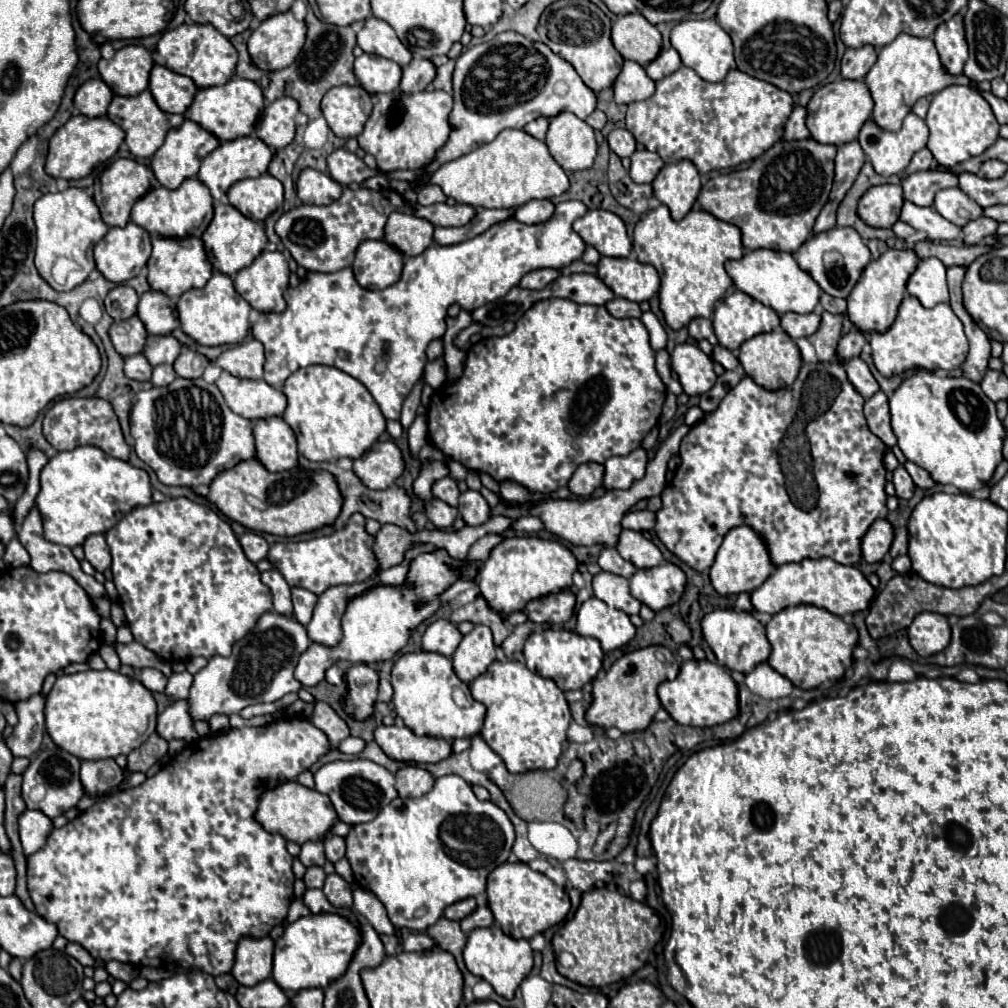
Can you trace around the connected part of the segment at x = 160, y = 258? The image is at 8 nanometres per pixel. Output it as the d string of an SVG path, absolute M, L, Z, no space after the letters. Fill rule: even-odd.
M153 238L153 252L151 258L147 260L147 282L153 290L159 290L163 294L167 294L169 298L179 298L183 292L191 290L191 288L205 288L213 268L209 264L209 258L203 250L203 244L195 244L193 248L183 246L179 240L175 238Z

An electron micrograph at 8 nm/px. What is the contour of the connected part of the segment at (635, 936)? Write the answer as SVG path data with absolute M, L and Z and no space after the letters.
M595 888L581 896L581 904L571 920L567 920L553 936L555 954L571 952L575 956L573 968L559 968L559 972L583 986L601 988L619 982L637 972L649 952L655 948L663 934L659 916L647 904L621 894L619 890Z

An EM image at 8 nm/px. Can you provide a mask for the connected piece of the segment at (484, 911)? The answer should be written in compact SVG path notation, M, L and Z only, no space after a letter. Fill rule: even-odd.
M483 904L483 906L477 906L475 912L469 914L465 920L461 920L461 930L465 934L469 934L475 928L483 928L483 926L491 926L491 924L493 924L493 914L491 914L489 906Z

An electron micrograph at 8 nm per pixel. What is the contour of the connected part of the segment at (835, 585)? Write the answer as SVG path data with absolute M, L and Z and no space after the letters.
M829 558L819 560L801 560L801 562L789 562L783 566L777 566L771 576L755 590L751 592L751 600L757 612L777 614L783 608L799 606L799 604L813 604L817 608L825 608L837 616L843 614L855 614L869 608L873 600L873 586L863 576L861 570L855 566L843 566Z

